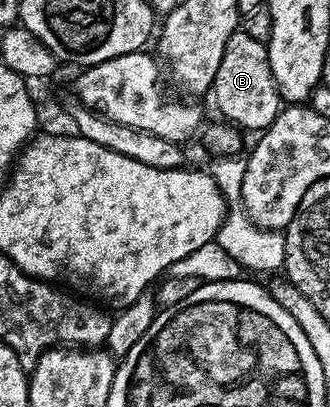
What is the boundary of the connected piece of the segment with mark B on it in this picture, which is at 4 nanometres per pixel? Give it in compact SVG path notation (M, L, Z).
M241 30L228 38L224 58L220 58L220 70L216 70L213 96L215 106L226 115L223 117L247 133L261 133L278 117L284 101L278 94L276 78L272 78L272 66L268 62L268 50L263 41Z

